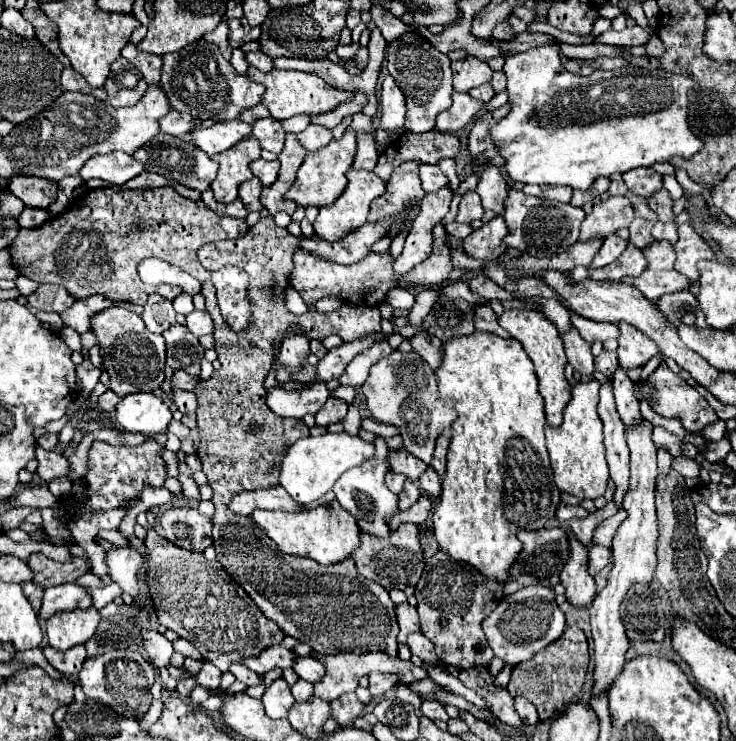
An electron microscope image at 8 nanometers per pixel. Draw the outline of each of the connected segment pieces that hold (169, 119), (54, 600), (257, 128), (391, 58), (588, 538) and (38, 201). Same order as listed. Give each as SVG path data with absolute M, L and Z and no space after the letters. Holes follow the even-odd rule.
M170 110L170 114L160 118L160 132L166 132L176 138L184 138L192 130L192 116Z
M62 584L62 586L52 586L44 590L44 600L40 608L40 618L48 620L52 614L60 610L74 610L74 608L90 608L92 606L92 596L84 586L78 584Z
M264 118L260 122L254 122L254 138L260 142L264 150L270 150L274 154L280 154L284 148L284 128L274 118Z
M414 32L404 34L402 38L390 42L386 52L386 68L390 76L396 80L398 88L402 90L406 98L406 122L404 130L414 134L424 134L434 128L436 116L452 106L452 70L450 70L450 58L436 48L432 48L424 38L420 38ZM402 42L422 44L424 48L412 48L412 46L400 46Z
M608 502L604 508L596 510L594 514L588 514L588 516L582 518L582 520L578 520L578 518L568 520L568 528L574 532L574 536L576 536L578 542L582 542L584 546L590 546L590 544L592 544L592 534L594 534L594 530L596 530L596 526L598 526L600 522L604 522L606 518L614 516L616 512L618 512L618 506L616 506L614 502Z
M12 178L8 190L28 208L48 208L56 198L58 184L44 178Z

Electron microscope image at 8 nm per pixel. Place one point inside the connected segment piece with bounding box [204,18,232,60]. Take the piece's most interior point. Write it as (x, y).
(219, 37)

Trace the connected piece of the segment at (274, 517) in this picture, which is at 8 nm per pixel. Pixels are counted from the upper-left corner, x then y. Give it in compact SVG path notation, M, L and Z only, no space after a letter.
M336 500L318 506L308 512L268 512L268 510L254 510L252 520L266 532L270 540L278 544L284 554L292 556L306 556L320 564L342 562L360 546L360 528L356 518L346 512Z

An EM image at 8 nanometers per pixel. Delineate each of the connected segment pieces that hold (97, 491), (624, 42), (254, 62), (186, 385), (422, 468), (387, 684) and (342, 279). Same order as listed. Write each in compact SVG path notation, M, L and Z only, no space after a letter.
M148 438L140 446L112 446L106 442L94 442L88 454L88 472L84 476L88 498L78 500L72 494L62 498L62 504L70 508L70 514L64 518L64 522L72 520L72 516L80 506L86 506L88 510L126 508L128 502L138 500L144 486L162 488L166 480L166 468L164 468L164 460L160 458L160 450L162 446L154 438Z
M632 26L632 28L624 28L622 32L608 30L594 40L600 44L612 44L612 46L636 46L636 44L646 44L652 34L654 34L654 28Z
M256 50L256 52L248 52L248 54L246 54L246 62L248 62L250 66L258 68L260 72L268 72L268 70L272 70L272 58L266 56L266 54L260 52L260 50Z
M176 370L170 384L172 384L172 386L180 386L180 388L184 388L184 390L194 390L198 382L200 382L198 376L192 376L192 374L184 372L184 370Z
M392 450L388 454L388 460L390 460L390 470L404 474L412 482L416 482L420 478L420 474L424 474L428 470L428 466L424 462L420 462L412 454L404 454L402 450Z
M370 674L368 678L370 678L368 690L370 690L370 694L372 694L374 698L378 698L378 696L390 692L390 690L398 684L396 674L392 674L392 676L390 676L390 674Z
M298 248L298 252L294 254L294 270L290 276L290 284L294 286L294 290L302 296L302 300L306 304L316 304L324 296L336 296L336 298L340 298L348 304L356 304L356 306L368 304L368 298L370 298L370 306L376 306L376 304L384 302L388 290L392 290L394 286L400 284L392 274L392 262L394 260L388 252L382 252L382 254L372 252L356 264L342 266L342 264L336 264L330 260L316 258Z

